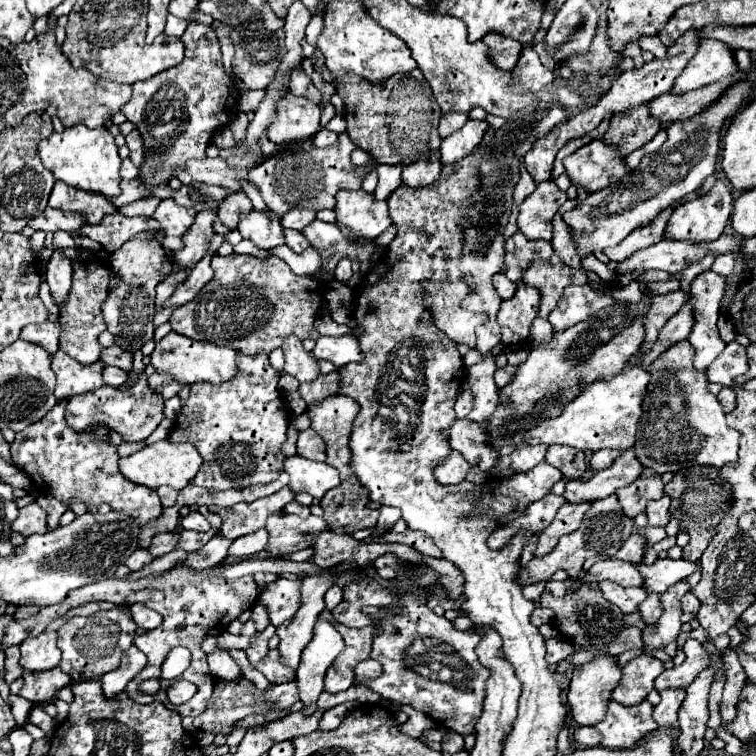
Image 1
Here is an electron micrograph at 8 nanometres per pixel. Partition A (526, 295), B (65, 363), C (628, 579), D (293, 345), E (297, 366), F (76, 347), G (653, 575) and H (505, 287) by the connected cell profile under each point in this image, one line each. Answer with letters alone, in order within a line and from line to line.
A
B
C
D E
F
G
H

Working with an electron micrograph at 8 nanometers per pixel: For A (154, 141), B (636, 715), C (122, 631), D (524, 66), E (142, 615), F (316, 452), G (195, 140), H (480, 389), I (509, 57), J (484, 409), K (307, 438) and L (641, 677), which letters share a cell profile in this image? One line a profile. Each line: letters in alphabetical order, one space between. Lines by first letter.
A G
B
C
D
E
F K
H J
I
L

